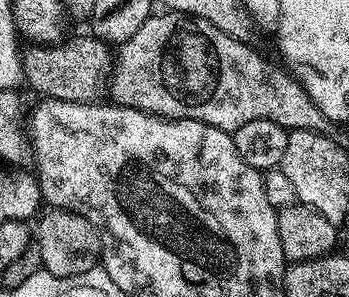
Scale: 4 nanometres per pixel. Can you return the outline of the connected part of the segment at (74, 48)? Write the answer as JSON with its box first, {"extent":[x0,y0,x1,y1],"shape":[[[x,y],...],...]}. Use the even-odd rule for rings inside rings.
{"extent":[21,33,109,103],"shape":[[[84,33],[80,39],[69,39],[57,43],[35,43],[22,48],[21,58],[26,86],[31,86],[43,99],[60,99],[74,103],[92,102],[98,96],[95,94],[99,91],[99,82],[102,79],[104,82],[105,72],[109,67],[108,44],[90,33]]]}

